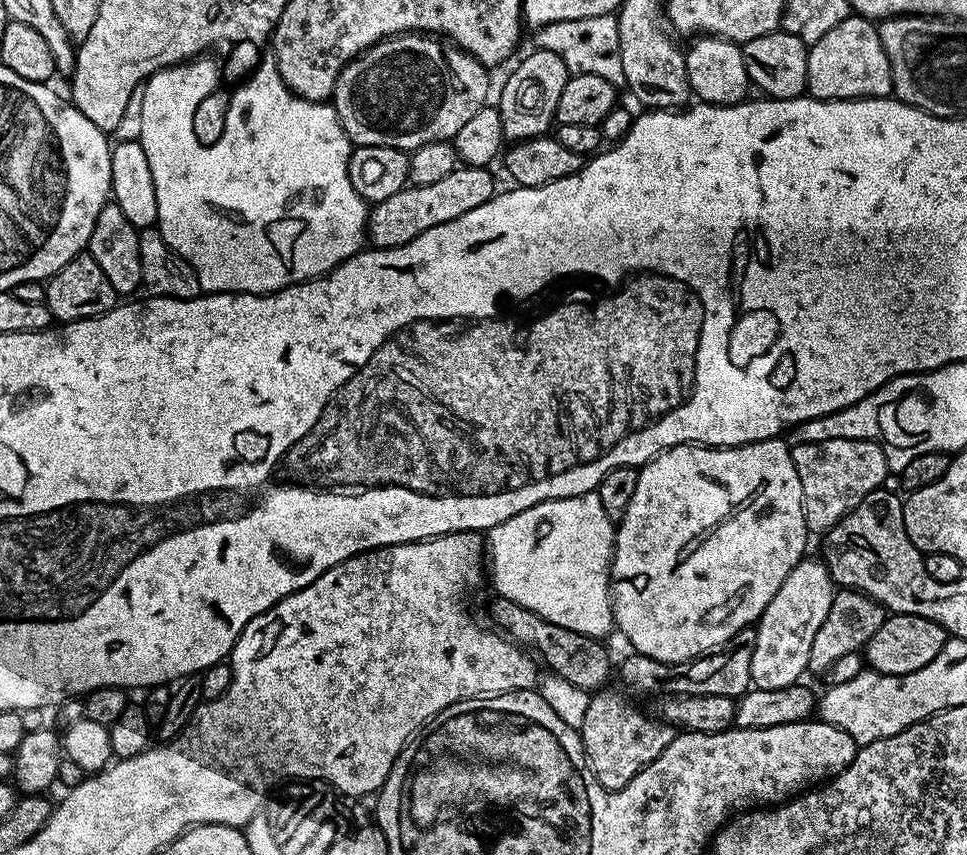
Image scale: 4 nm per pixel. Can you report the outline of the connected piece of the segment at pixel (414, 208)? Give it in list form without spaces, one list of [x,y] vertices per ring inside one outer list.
[[[458,166],[446,174],[446,178],[430,186],[412,184],[386,198],[386,202],[371,205],[366,229],[371,247],[406,246],[406,242],[414,242],[418,234],[426,234],[426,230],[434,230],[434,226],[442,226],[442,222],[454,222],[454,218],[462,218],[462,214],[482,206],[482,202],[490,202],[490,198],[498,191],[496,180],[490,173],[488,168]]]

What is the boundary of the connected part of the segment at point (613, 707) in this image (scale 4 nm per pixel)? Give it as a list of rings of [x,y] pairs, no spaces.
[[[600,690],[585,703],[582,726],[578,730],[586,754],[588,769],[608,792],[622,790],[650,762],[670,746],[678,732],[673,725],[643,716],[616,692]]]

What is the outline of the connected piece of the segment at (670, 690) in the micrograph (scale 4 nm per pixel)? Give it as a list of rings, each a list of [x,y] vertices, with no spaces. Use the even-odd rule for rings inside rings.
[[[755,627],[744,628],[734,638],[724,643],[723,648],[699,656],[687,664],[663,664],[649,656],[629,655],[629,660],[620,668],[620,676],[636,692],[660,692],[674,696],[709,696],[726,694],[739,698],[752,688],[750,662],[752,647],[756,641]]]

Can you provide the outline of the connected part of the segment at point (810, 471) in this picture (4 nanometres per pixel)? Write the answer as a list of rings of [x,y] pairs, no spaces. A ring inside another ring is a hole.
[[[831,440],[792,444],[794,470],[798,470],[798,482],[802,482],[804,517],[809,533],[826,534],[866,494],[881,487],[890,476],[888,459],[880,445],[872,440]]]

